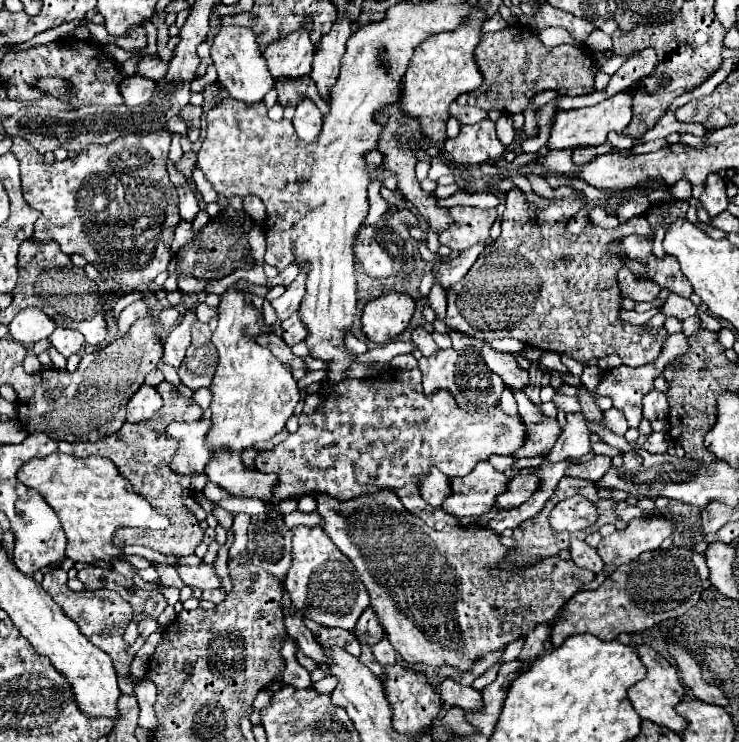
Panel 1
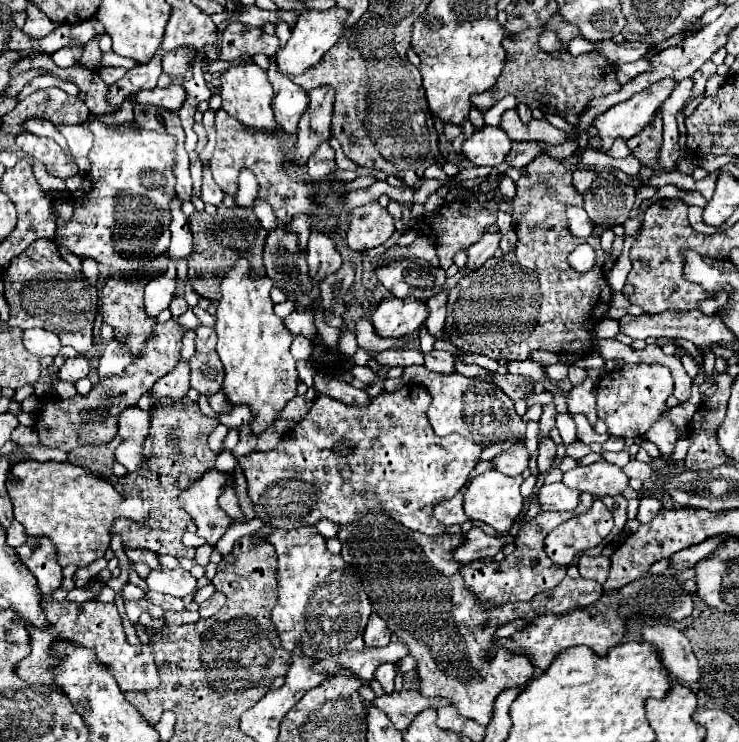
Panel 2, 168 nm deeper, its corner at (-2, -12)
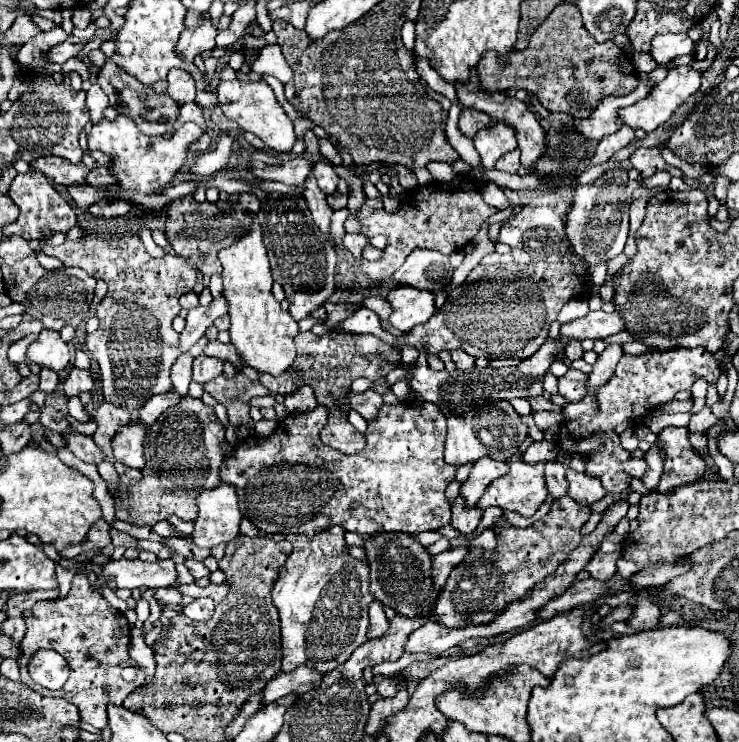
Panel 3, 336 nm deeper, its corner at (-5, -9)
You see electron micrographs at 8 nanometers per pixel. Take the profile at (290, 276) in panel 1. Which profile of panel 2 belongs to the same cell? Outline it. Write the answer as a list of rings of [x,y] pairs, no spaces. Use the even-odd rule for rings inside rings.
[[[295,216],[295,220],[289,224],[289,230],[297,234],[301,248],[305,248],[307,240],[309,240],[309,232],[311,232],[311,228],[309,228],[309,216]]]

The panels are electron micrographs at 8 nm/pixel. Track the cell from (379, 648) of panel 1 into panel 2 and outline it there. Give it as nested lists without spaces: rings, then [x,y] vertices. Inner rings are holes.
[[[381,664],[375,672],[375,680],[379,680],[379,684],[383,686],[383,690],[387,694],[393,692],[393,680],[395,680],[395,664]]]

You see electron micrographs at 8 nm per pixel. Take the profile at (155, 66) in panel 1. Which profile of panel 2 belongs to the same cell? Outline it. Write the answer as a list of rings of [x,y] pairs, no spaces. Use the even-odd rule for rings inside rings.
[[[179,46],[171,52],[165,52],[163,56],[163,72],[169,76],[179,76],[185,74],[193,62],[197,48],[189,48],[189,46]]]

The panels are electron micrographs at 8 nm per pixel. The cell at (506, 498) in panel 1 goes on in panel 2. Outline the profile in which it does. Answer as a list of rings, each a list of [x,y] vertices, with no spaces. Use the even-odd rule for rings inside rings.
[[[563,482],[543,486],[539,492],[543,510],[575,510],[579,506],[579,496],[579,490],[567,488]]]

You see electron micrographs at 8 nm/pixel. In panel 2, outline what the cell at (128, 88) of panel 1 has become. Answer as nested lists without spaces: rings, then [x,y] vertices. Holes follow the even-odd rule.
[[[171,84],[167,88],[153,88],[153,90],[141,90],[137,96],[139,104],[159,104],[169,110],[179,110],[185,100],[185,90],[179,84]]]

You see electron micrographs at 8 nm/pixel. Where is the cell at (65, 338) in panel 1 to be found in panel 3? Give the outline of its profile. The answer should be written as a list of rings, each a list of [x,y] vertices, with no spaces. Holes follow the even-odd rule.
[[[72,367],[62,381],[62,389],[68,397],[70,395],[80,395],[82,391],[90,391],[92,387],[94,387],[92,373],[86,371],[86,369],[78,369],[78,367]]]

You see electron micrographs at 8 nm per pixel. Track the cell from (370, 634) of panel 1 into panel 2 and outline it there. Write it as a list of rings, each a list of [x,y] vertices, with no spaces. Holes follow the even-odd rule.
[[[371,614],[365,628],[365,646],[387,646],[389,638],[391,638],[391,632],[385,620],[381,620],[377,614]]]

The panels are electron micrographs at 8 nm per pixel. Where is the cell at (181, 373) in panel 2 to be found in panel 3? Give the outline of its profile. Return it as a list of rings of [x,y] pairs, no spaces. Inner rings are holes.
[[[168,391],[162,395],[152,395],[150,399],[146,399],[146,403],[140,409],[140,419],[144,419],[144,425],[152,425],[160,413],[164,413],[168,407],[174,407],[180,401],[180,395],[176,391]]]

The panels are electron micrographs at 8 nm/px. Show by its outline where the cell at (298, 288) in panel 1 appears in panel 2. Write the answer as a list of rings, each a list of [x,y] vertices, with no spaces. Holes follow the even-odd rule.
[[[311,232],[307,254],[309,254],[309,266],[311,266],[309,276],[317,282],[325,280],[329,274],[341,268],[341,254],[333,238],[325,236],[325,232]]]

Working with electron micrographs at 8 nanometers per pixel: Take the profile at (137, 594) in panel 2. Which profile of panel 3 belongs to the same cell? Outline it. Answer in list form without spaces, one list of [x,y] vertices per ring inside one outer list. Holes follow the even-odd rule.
[[[155,588],[154,592],[155,598],[165,603],[180,605],[182,602],[181,593],[175,588]]]

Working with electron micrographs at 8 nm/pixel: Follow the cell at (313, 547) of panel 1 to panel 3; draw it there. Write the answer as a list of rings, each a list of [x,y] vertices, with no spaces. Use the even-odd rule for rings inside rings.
[[[338,525],[314,537],[290,533],[286,539],[294,549],[272,587],[272,601],[280,613],[282,627],[282,671],[310,665],[326,673],[346,663],[348,657],[368,641],[368,607],[374,601],[368,591],[368,565],[346,553],[344,529]]]

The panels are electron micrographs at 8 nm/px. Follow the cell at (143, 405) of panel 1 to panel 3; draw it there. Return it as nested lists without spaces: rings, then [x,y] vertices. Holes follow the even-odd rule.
[[[140,419],[120,425],[112,437],[112,449],[114,449],[116,461],[126,463],[128,467],[142,469],[146,463],[144,461],[144,437],[146,437],[146,425]]]

